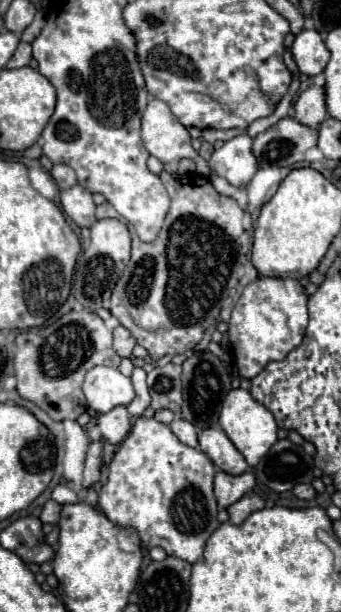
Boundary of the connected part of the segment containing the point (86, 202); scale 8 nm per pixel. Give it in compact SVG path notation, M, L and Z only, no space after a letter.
M72 186L68 190L64 190L60 194L60 204L62 204L62 210L64 214L74 222L78 224L80 228L82 226L92 226L96 222L96 204L92 200L92 192L88 192L84 186Z

